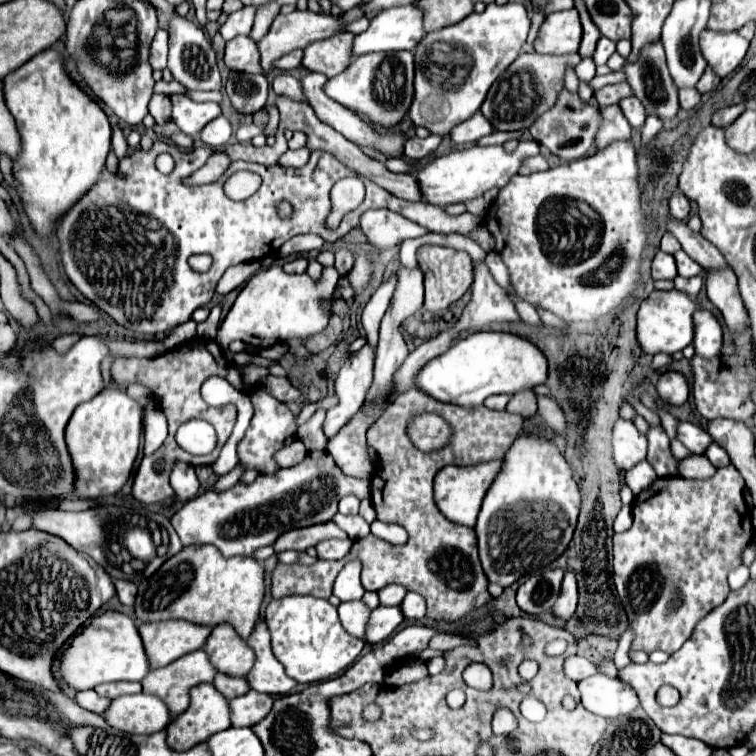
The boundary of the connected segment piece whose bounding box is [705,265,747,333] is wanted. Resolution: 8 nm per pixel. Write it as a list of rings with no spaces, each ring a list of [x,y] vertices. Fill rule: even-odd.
[[[729,265],[707,269],[705,271],[705,287],[709,301],[723,313],[723,319],[733,333],[733,329],[741,329],[747,321],[747,313],[737,289],[737,277]]]

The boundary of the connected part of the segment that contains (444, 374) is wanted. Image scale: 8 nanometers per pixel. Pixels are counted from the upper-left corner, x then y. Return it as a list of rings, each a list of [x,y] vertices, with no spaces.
[[[471,333],[459,339],[439,357],[425,363],[417,377],[415,387],[421,389],[431,399],[443,403],[455,403],[467,411],[483,405],[489,395],[497,393],[517,393],[545,383],[547,361],[539,349],[517,335],[511,333]]]

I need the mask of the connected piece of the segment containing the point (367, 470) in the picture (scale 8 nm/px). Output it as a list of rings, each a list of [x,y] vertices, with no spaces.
[[[363,409],[341,429],[341,433],[333,439],[329,439],[327,451],[333,455],[339,469],[349,477],[371,477],[373,465],[367,459],[367,443],[365,443],[365,431],[371,425],[371,417],[363,413]]]

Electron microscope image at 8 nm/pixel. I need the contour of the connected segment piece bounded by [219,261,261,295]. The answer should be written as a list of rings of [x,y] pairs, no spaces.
[[[249,261],[249,263],[241,263],[235,267],[229,267],[225,271],[225,275],[219,279],[219,283],[223,283],[223,295],[227,295],[229,291],[241,287],[249,277],[253,277],[259,271],[259,261]]]

